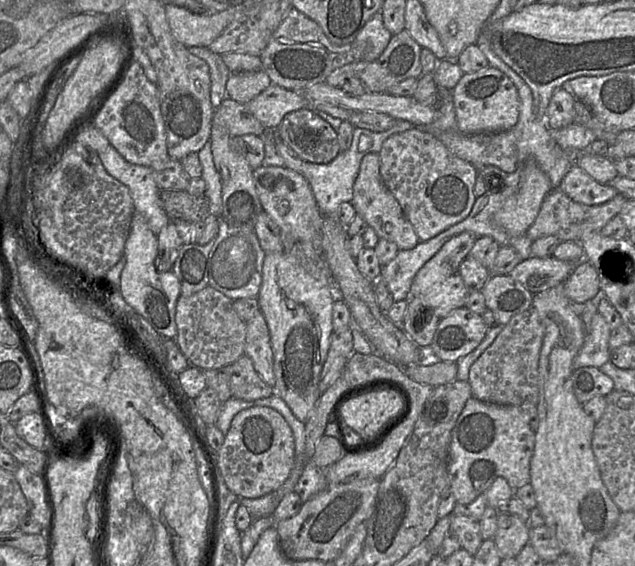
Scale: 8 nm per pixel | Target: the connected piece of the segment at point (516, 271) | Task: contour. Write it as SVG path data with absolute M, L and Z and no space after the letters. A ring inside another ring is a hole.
M531 256L518 264L509 275L523 284L531 293L536 294L559 284L570 276L574 263L550 257Z

